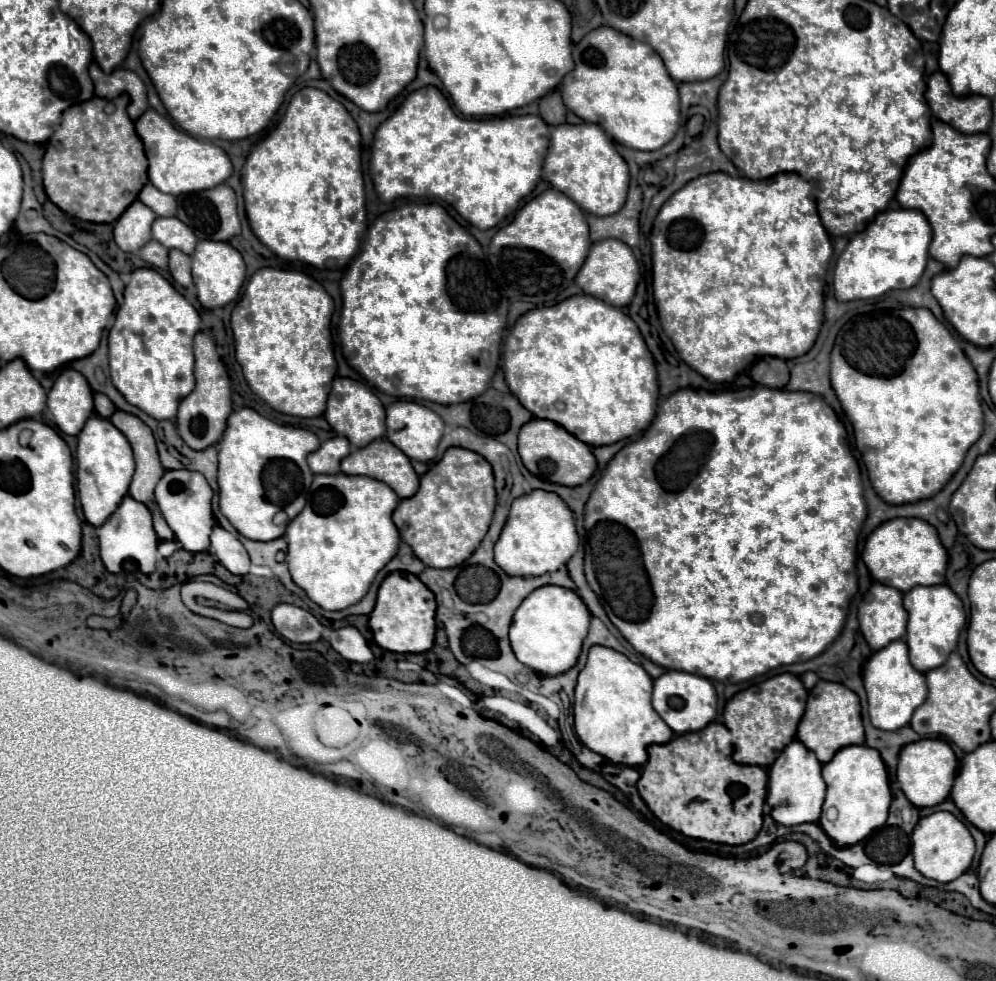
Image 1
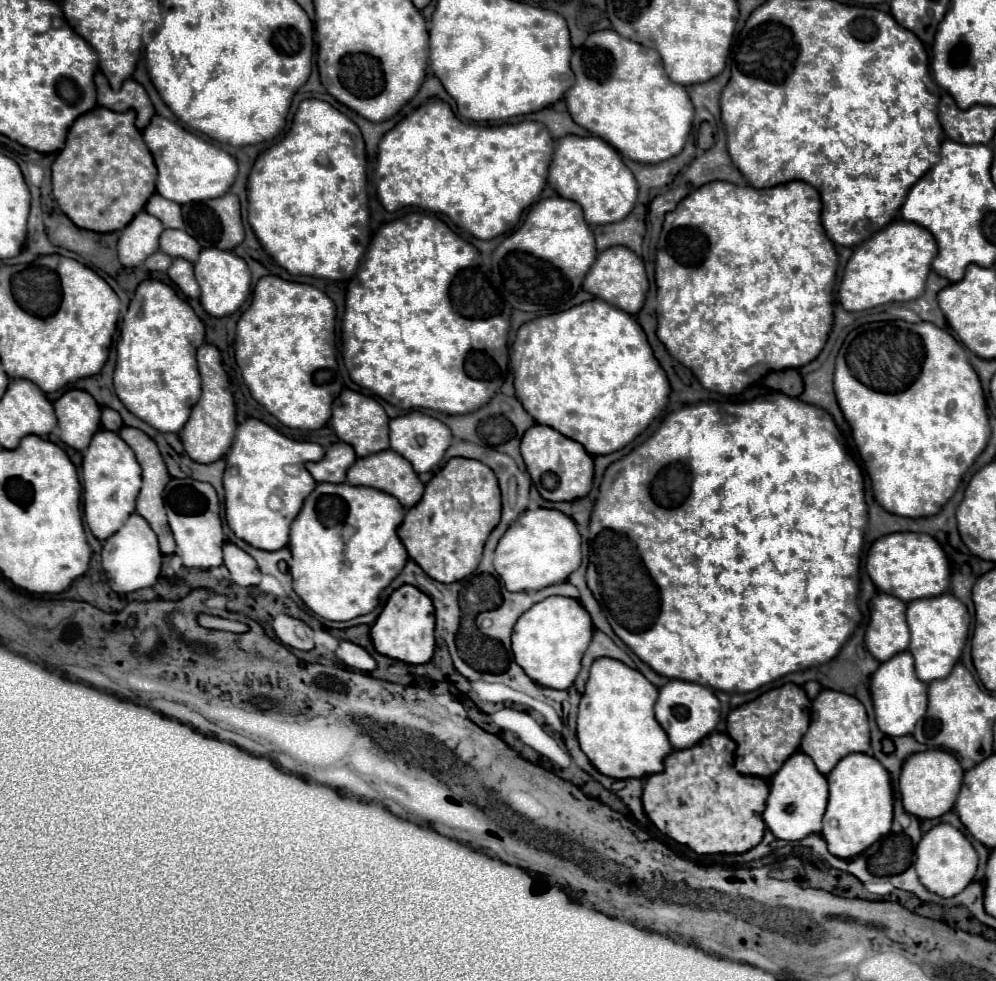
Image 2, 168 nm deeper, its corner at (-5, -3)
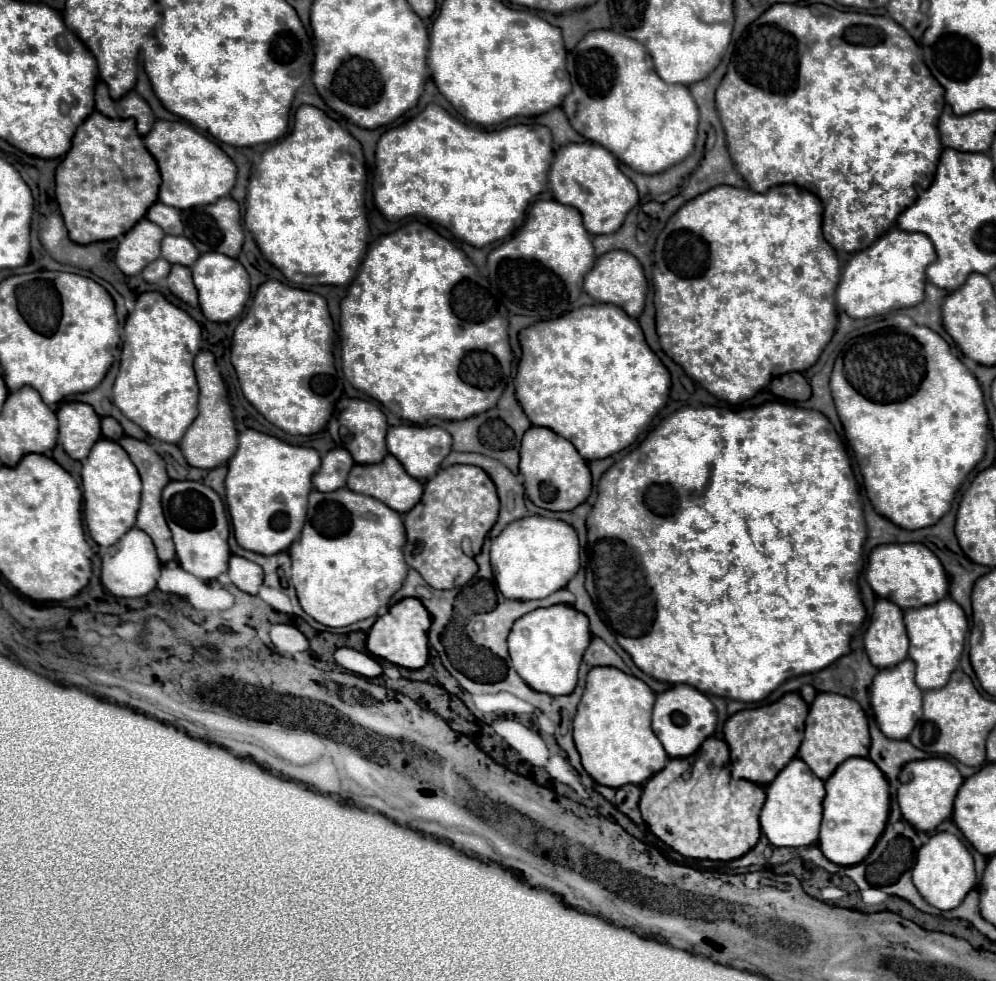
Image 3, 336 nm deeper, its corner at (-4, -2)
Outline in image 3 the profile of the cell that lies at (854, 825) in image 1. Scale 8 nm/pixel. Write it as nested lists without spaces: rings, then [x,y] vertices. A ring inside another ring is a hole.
[[[851,758],[825,780],[825,792],[819,850],[837,866],[855,866],[871,852],[885,830],[890,810],[889,784],[871,760]]]

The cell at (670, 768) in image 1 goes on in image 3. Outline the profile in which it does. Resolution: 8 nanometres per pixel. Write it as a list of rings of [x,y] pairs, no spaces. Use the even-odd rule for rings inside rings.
[[[707,738],[699,752],[695,756],[689,756],[687,760],[675,760],[671,758],[667,766],[657,772],[647,784],[643,786],[639,809],[643,814],[643,820],[647,828],[667,846],[671,846],[675,852],[697,858],[697,860],[735,860],[743,854],[747,854],[761,836],[759,826],[759,812],[765,802],[765,790],[759,784],[751,784],[745,780],[731,780],[725,766],[717,768],[717,748],[711,750],[711,746],[723,744],[723,740]]]

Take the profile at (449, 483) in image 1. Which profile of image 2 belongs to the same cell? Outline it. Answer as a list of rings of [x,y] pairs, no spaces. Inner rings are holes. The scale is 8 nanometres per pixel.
[[[452,457],[430,479],[424,497],[408,511],[398,533],[410,559],[440,583],[460,581],[476,569],[488,535],[500,523],[498,479],[488,465],[476,459]]]

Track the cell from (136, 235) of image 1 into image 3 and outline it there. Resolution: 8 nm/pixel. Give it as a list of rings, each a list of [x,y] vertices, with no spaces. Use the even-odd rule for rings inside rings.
[[[147,218],[139,220],[139,224],[135,224],[135,228],[125,234],[117,248],[115,262],[119,270],[127,276],[139,274],[149,262],[159,258],[163,236],[165,232],[157,224],[151,224]]]

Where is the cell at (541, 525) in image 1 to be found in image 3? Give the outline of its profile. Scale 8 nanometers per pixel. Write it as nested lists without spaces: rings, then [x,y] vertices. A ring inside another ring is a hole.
[[[543,516],[511,522],[491,544],[491,568],[499,592],[509,600],[539,600],[567,586],[579,570],[579,540],[573,526]]]

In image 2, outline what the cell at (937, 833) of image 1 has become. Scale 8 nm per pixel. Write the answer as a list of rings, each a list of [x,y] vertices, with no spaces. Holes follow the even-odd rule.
[[[938,823],[920,839],[916,847],[914,867],[920,877],[920,883],[928,891],[938,893],[942,897],[952,897],[974,879],[978,867],[978,853],[962,831],[958,831],[950,823]]]

